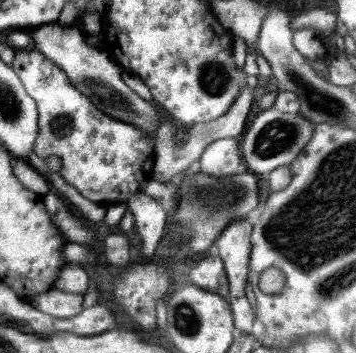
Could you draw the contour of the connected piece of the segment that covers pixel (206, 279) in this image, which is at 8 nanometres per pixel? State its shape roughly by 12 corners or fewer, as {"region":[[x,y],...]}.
{"region":[[215,253],[197,262],[191,282],[229,298],[224,263]]}

